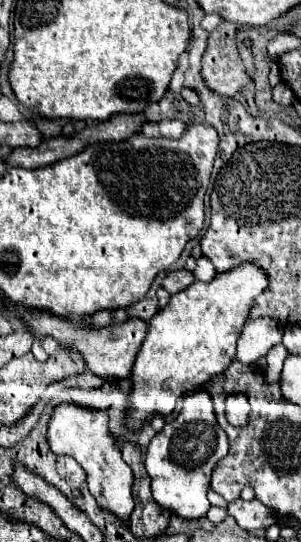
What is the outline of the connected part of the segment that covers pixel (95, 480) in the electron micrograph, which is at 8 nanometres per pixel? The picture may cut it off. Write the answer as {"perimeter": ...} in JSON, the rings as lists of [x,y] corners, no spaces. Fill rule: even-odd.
{"perimeter":[[[61,403],[53,409],[47,441],[53,453],[73,457],[87,473],[87,483],[91,495],[97,499],[99,507],[117,513],[123,521],[133,509],[133,473],[129,465],[121,459],[121,449],[115,445],[115,437],[109,431],[109,413],[105,409],[81,407],[75,403]]]}

